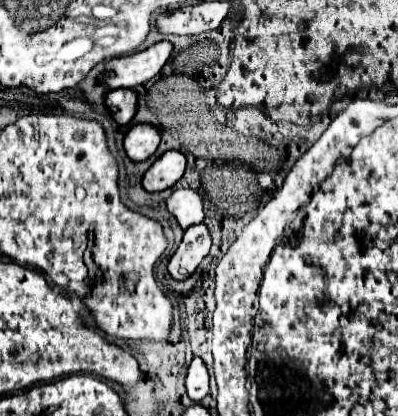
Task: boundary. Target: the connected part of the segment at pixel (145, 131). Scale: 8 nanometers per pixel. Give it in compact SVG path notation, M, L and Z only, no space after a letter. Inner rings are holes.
M139 123L125 133L123 149L131 161L145 161L155 153L159 143L161 143L159 129L147 123Z

